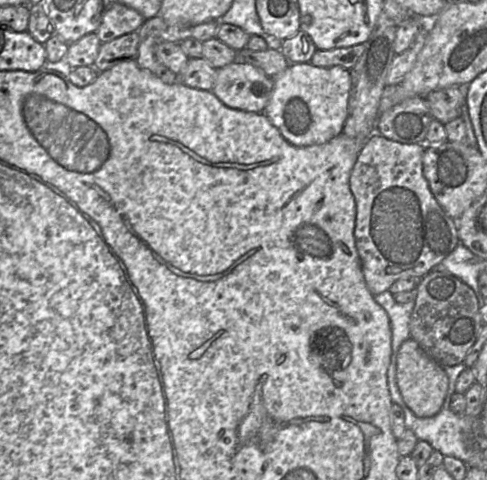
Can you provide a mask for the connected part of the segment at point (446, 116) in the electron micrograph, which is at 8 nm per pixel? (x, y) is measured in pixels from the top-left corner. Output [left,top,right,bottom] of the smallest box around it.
[425,86,466,125]

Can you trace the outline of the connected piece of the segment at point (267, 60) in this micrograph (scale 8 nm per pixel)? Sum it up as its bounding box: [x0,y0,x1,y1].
[236,48,290,79]

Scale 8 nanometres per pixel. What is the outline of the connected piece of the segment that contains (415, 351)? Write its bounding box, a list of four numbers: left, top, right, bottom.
[396,337,448,417]

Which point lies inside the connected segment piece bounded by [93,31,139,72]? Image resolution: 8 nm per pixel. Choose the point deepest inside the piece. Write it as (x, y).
(124, 48)

